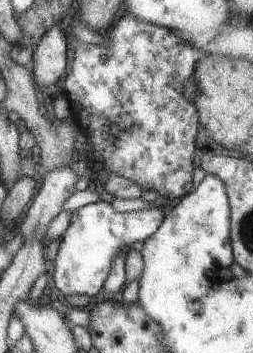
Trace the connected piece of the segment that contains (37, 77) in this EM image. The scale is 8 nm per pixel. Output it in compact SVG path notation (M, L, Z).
M59 23L45 30L32 51L32 80L42 90L53 85L65 71L66 38Z

